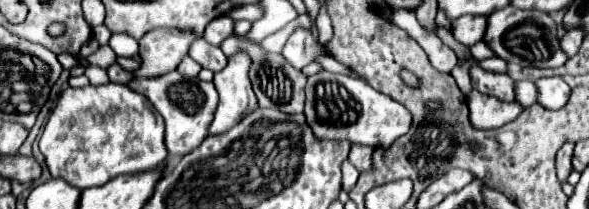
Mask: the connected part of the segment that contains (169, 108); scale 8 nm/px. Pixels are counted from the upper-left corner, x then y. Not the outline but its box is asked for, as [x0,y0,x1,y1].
[127,71,217,157]

